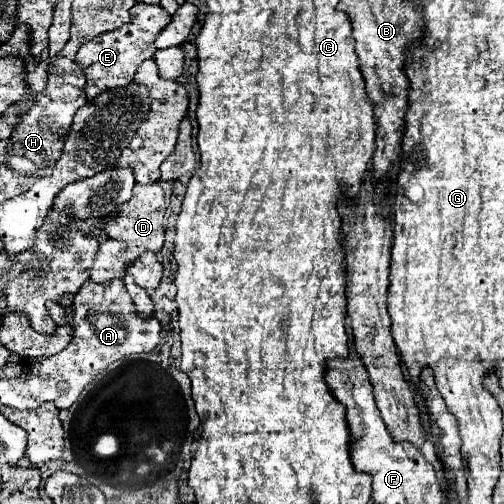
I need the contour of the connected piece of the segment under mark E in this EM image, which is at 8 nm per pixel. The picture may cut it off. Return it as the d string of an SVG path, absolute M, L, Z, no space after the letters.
M136 2L130 12L130 22L124 24L124 28L104 32L88 40L86 44L82 44L76 54L76 62L86 76L86 98L94 100L102 92L124 88L126 84L130 84L138 66L146 58L152 58L152 54L156 52L154 40L158 38L162 28L166 28L168 24L170 24L170 14L166 14L164 8Z

